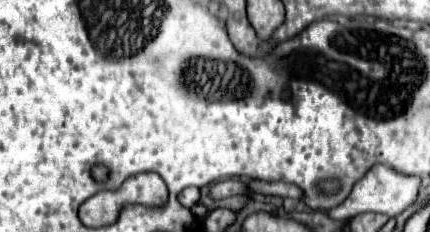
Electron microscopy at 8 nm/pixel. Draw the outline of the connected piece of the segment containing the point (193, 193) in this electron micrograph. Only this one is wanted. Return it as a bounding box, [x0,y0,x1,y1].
[178,188,200,208]

